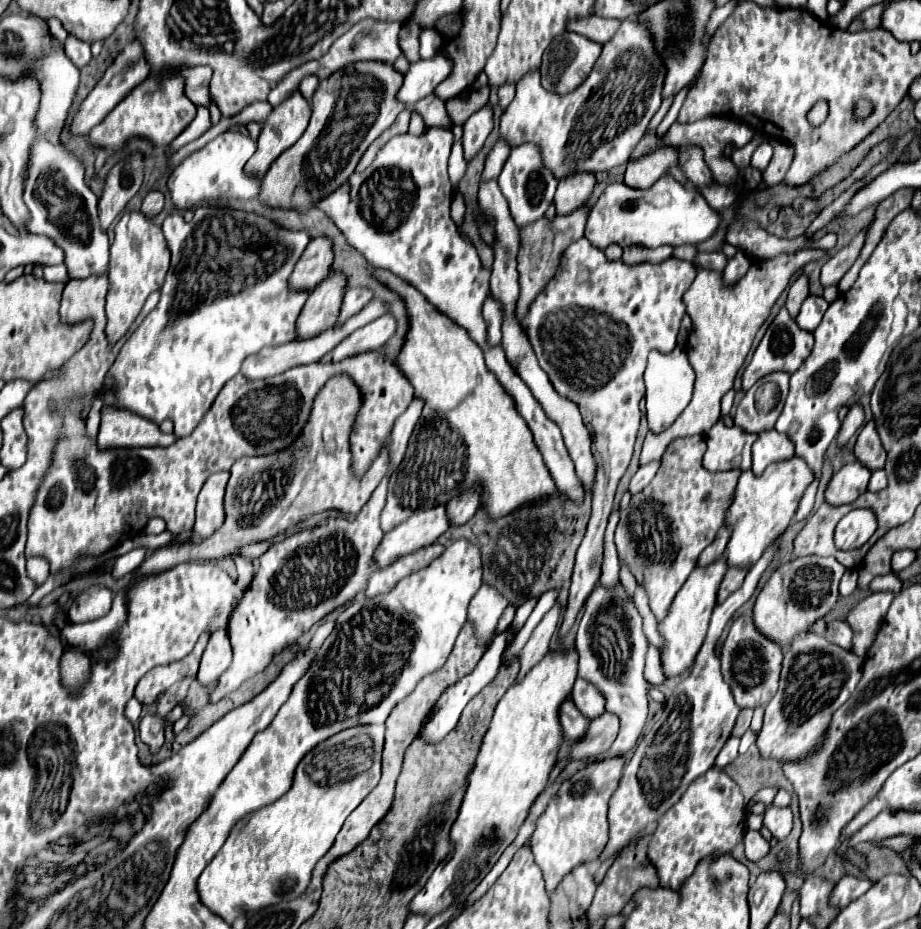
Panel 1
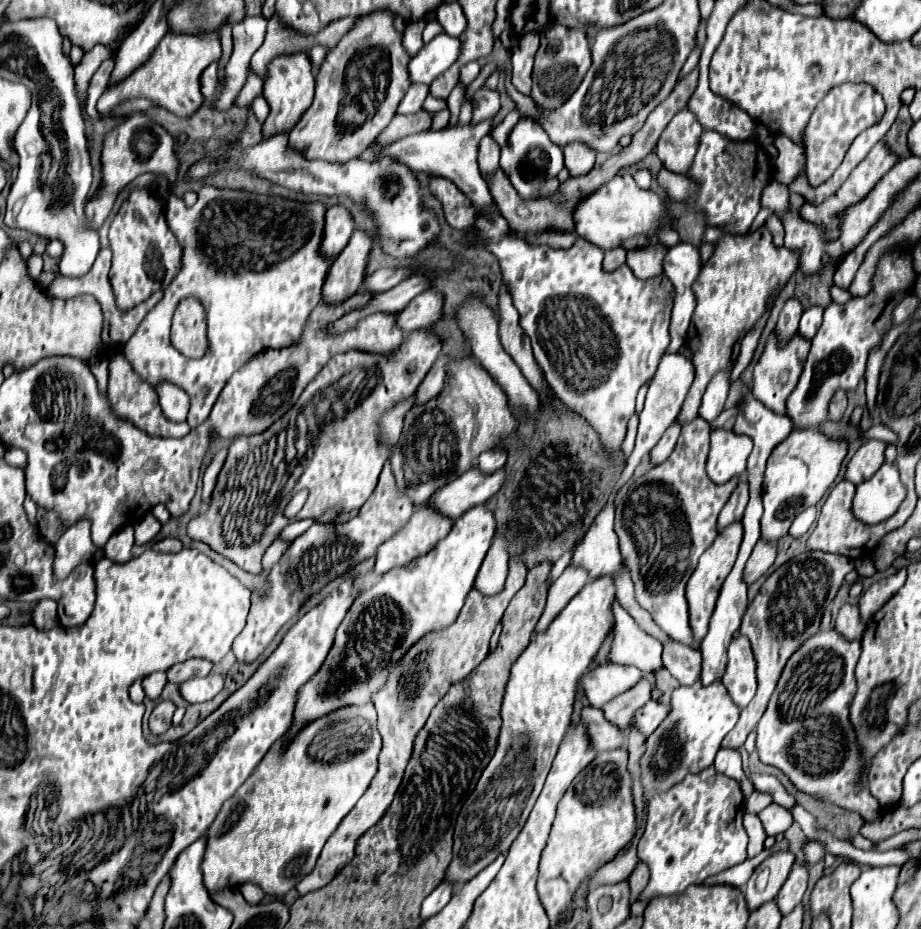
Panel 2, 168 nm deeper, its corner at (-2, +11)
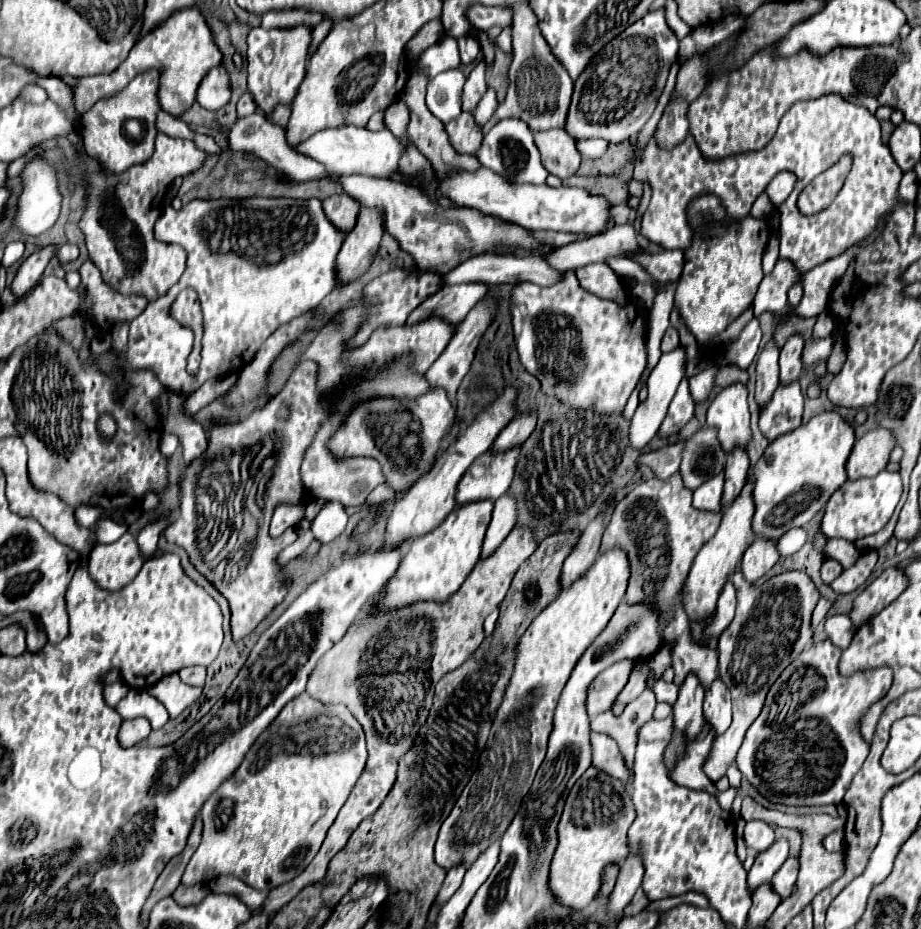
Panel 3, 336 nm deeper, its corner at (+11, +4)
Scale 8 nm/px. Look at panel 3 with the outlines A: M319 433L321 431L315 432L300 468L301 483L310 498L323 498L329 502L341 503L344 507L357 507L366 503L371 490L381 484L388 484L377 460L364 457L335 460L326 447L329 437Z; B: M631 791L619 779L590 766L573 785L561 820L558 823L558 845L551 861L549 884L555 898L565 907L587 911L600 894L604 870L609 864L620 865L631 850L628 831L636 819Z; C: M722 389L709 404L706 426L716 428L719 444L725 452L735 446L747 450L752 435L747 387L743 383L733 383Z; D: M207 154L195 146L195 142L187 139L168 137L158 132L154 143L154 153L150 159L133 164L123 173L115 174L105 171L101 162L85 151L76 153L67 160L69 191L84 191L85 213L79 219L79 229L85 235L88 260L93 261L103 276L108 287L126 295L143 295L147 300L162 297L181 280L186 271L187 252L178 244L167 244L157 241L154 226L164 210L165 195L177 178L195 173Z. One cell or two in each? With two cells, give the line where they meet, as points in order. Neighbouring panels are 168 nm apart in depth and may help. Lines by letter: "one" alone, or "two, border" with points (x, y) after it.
A: one
B: one
C: one
D: one

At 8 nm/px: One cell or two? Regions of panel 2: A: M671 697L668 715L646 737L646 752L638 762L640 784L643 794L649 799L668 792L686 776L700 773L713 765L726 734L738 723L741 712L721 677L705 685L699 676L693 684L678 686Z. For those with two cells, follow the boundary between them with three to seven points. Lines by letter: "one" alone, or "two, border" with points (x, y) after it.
A: one

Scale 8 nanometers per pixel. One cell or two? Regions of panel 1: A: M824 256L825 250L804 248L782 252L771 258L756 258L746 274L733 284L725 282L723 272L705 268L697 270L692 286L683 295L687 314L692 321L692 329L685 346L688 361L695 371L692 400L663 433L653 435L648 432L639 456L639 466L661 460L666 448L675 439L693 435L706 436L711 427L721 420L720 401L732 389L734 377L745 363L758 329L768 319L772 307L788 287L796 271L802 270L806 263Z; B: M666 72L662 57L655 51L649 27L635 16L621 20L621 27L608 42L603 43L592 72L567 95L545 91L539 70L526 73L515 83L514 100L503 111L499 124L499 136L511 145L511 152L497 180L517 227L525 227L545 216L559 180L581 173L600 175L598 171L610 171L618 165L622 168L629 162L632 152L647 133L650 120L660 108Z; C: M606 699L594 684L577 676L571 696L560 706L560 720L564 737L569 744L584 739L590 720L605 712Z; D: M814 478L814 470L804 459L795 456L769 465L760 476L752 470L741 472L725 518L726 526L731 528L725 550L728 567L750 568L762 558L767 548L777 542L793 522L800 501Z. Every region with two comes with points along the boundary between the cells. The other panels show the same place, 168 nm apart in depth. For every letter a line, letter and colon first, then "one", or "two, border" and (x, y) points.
A: one
B: two, border (511, 148), (521, 142), (532, 142), (540, 151), (542, 161), (559, 179)
C: two, border (570, 696), (574, 705), (591, 719)
D: one

